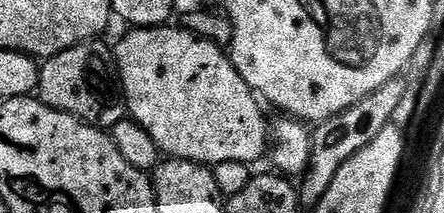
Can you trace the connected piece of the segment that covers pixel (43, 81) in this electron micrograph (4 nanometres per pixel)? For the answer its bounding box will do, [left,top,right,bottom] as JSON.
[37,40,128,128]

